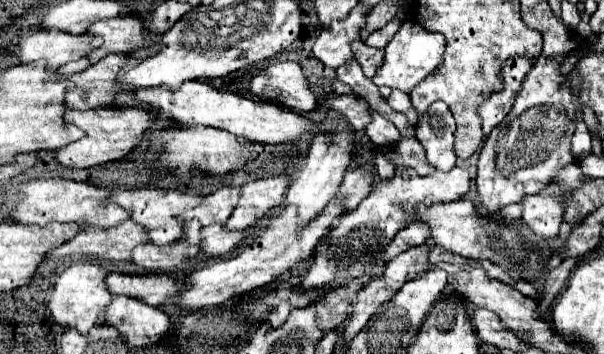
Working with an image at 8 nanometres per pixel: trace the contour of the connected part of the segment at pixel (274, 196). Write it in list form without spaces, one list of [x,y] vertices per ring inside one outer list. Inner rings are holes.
[[[268,176],[244,184],[240,188],[240,202],[234,208],[230,220],[226,220],[228,230],[244,230],[248,226],[254,226],[254,222],[266,216],[270,208],[282,204],[286,188],[288,176]]]

